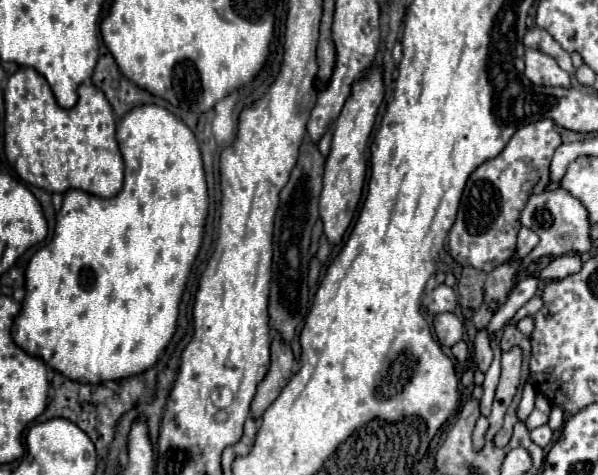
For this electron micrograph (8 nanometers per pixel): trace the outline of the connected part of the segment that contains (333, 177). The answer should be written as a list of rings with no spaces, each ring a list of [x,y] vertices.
[[[372,70],[364,80],[356,82],[352,86],[352,96],[344,104],[340,118],[334,124],[334,134],[332,134],[332,148],[330,156],[326,160],[326,170],[324,170],[324,188],[320,194],[320,218],[324,222],[324,236],[332,246],[342,242],[344,232],[348,230],[356,206],[362,196],[362,186],[366,178],[366,146],[368,138],[374,126],[374,118],[378,112],[378,106],[384,96],[384,86],[382,86],[382,70]]]

